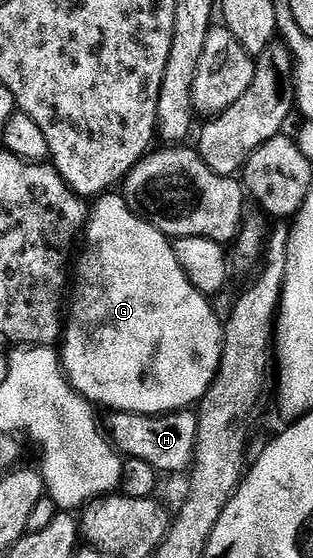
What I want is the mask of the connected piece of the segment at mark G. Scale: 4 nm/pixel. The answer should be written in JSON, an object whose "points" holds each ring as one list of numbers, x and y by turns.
{"points":[[117,192,98,195,87,210,85,246,75,266,79,286,65,304,59,357,67,381,88,402,116,413,139,414,139,408,117,402,159,402,155,398,159,390,155,372,211,366,211,374,217,374,223,322,219,316,211,316,214,322,181,322,177,302,181,302,181,277,185,273,175,260,173,242,128,206,124,195,113,193]]}

